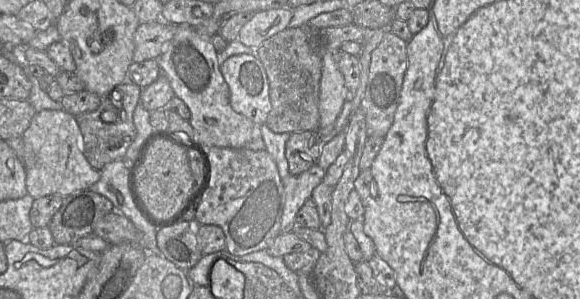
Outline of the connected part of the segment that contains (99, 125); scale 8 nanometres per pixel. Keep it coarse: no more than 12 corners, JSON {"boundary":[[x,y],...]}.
{"boundary":[[141,87],[112,90],[117,110],[75,116],[81,151],[96,170],[123,160],[136,136]]}

